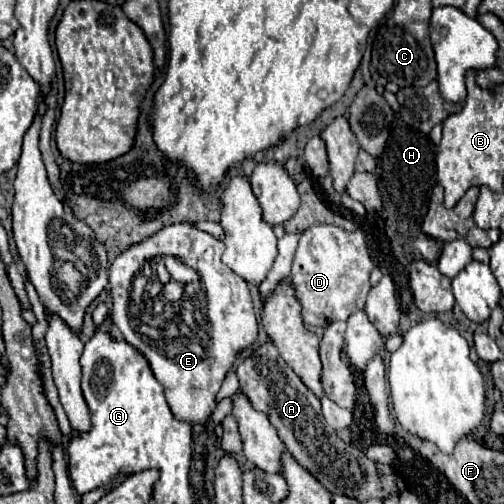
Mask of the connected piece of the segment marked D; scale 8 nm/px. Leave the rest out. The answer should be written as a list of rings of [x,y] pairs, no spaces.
[[[314,225],[300,235],[292,263],[294,295],[302,307],[300,315],[306,327],[324,327],[332,321],[346,321],[352,311],[364,309],[370,291],[370,271],[374,263],[362,231],[344,231],[336,225]]]

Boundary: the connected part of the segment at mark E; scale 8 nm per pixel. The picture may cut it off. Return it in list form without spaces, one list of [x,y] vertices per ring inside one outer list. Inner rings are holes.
[[[176,223],[122,251],[114,259],[108,275],[114,325],[124,339],[148,359],[154,377],[166,387],[166,401],[174,417],[190,425],[208,425],[216,407],[216,393],[226,373],[236,357],[258,339],[258,321],[248,285],[222,263],[222,253],[222,241],[198,231],[190,223]],[[164,255],[172,255],[200,273],[200,283],[206,293],[204,313],[184,311],[182,283],[174,279],[166,285],[160,283],[156,265]]]

